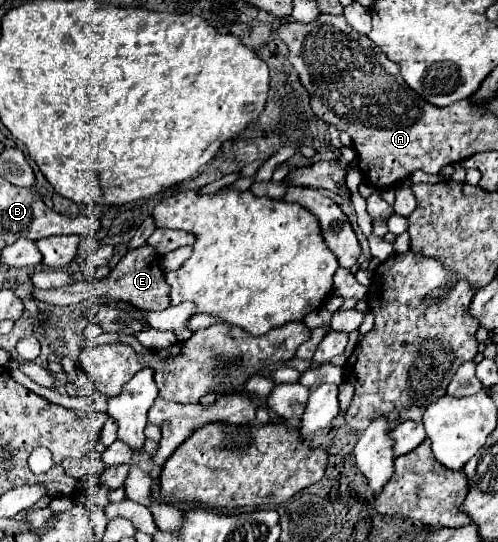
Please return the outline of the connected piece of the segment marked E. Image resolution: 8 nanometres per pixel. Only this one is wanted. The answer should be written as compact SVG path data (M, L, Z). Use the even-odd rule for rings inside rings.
M149 244L135 248L135 250L129 250L117 262L117 266L101 280L95 280L95 282L81 280L81 282L75 282L67 288L57 288L57 290L37 290L35 288L33 294L35 294L35 298L49 302L49 304L57 304L57 306L77 306L77 304L83 304L91 298L123 300L123 302L129 302L141 310L165 310L169 306L169 286L163 278L163 270L161 270L161 254Z

